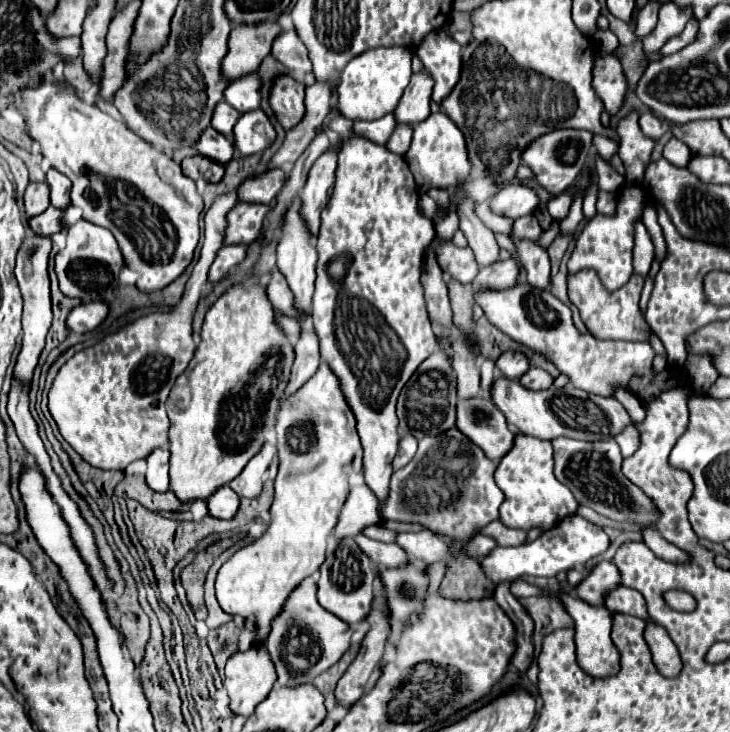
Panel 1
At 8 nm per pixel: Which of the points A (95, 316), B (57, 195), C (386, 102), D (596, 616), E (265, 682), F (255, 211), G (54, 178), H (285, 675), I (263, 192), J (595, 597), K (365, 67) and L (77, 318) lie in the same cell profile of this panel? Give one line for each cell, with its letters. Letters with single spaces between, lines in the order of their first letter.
A L
B G
C K
D
E
F
H
I
J

